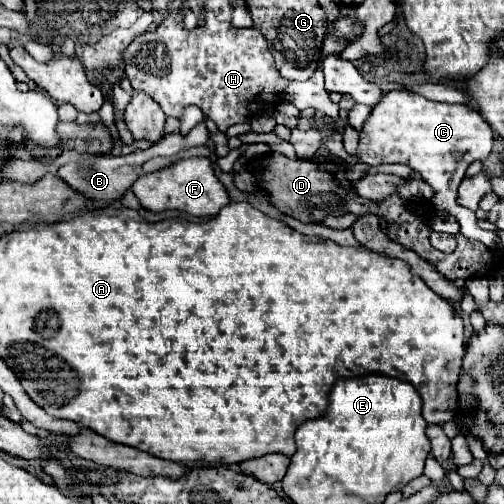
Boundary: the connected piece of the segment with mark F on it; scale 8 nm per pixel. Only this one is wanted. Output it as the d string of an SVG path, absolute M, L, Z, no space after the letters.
M206 157L186 159L158 173L140 175L132 185L132 191L138 197L140 205L152 213L176 209L176 211L186 211L194 217L208 217L208 215L216 215L224 205L230 203L224 185L212 173L212 165Z

